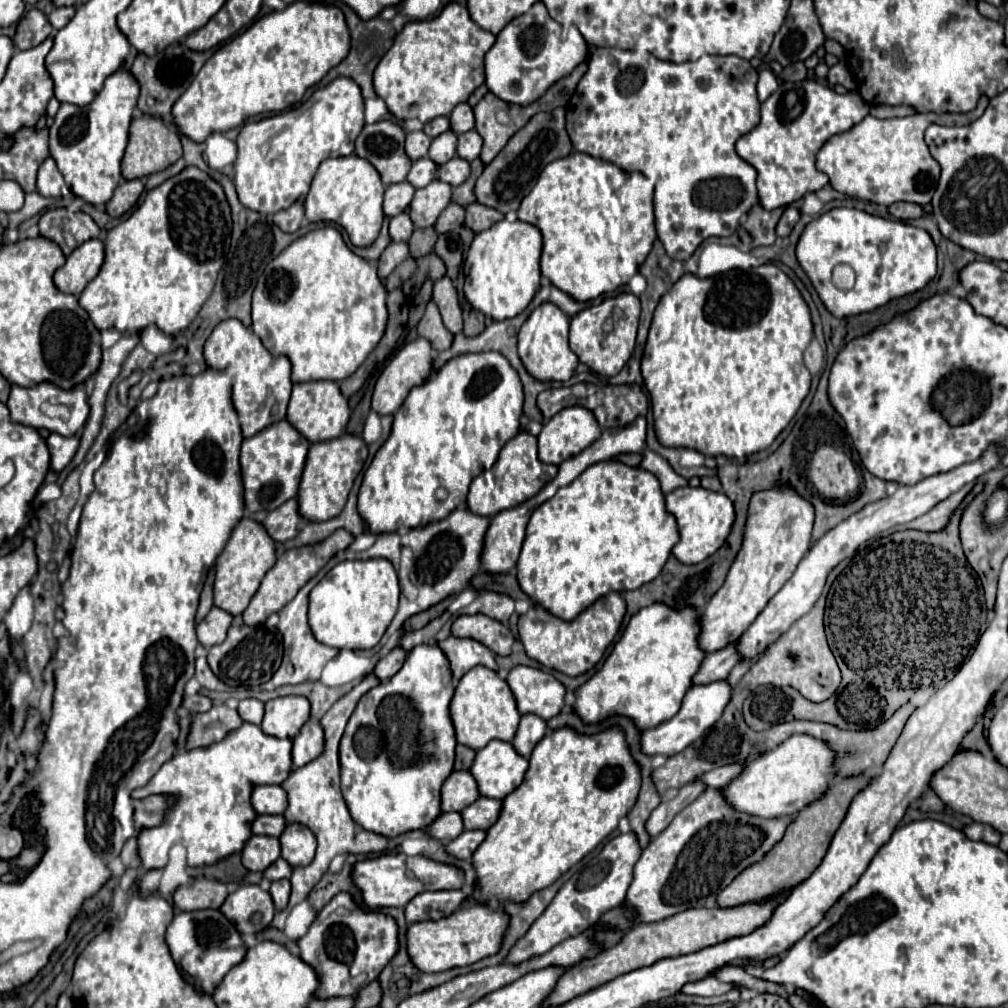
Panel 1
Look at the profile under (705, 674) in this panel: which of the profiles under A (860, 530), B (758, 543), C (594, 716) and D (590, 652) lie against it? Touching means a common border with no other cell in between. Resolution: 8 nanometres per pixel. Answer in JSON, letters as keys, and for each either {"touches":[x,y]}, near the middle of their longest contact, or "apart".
{"A":{"touches":[736,651]},"B":{"touches":[721,649]},"C":{"touches":[697,668]},"D":"apart"}

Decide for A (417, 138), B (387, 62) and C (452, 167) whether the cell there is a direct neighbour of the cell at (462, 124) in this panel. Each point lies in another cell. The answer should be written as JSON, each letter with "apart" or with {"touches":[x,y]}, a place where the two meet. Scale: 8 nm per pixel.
{"A":"apart","B":{"touches":[456,106]},"C":"apart"}

